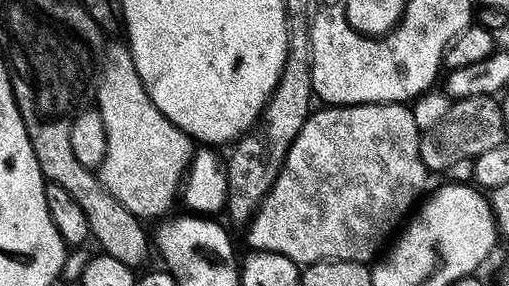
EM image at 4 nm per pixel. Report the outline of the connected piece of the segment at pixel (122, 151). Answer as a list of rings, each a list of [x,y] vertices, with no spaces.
[[[122,42],[119,43],[111,43],[108,47],[106,44],[102,48],[103,68],[97,71],[99,88],[95,91],[94,106],[101,113],[101,121],[105,121],[105,157],[97,169],[97,178],[119,204],[129,209],[129,213],[148,221],[154,215],[166,216],[170,212],[167,210],[180,198],[187,169],[191,166],[193,140],[190,135],[177,129],[177,125],[170,123],[161,109],[157,109],[157,105],[153,105],[149,93],[143,90],[143,82],[133,65],[130,50]]]

